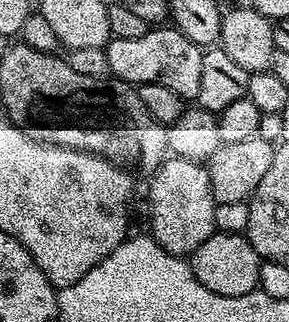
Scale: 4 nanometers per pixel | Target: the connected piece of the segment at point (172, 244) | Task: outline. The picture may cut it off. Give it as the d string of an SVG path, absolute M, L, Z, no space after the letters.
M172 156L156 167L149 180L152 180L148 184L148 204L152 207L152 229L150 229L152 239L156 240L158 246L169 252L171 256L191 257L192 252L198 250L198 246L202 246L202 242L206 242L206 238L210 238L216 231L214 210L217 202L212 197L210 174L207 167L199 160Z

